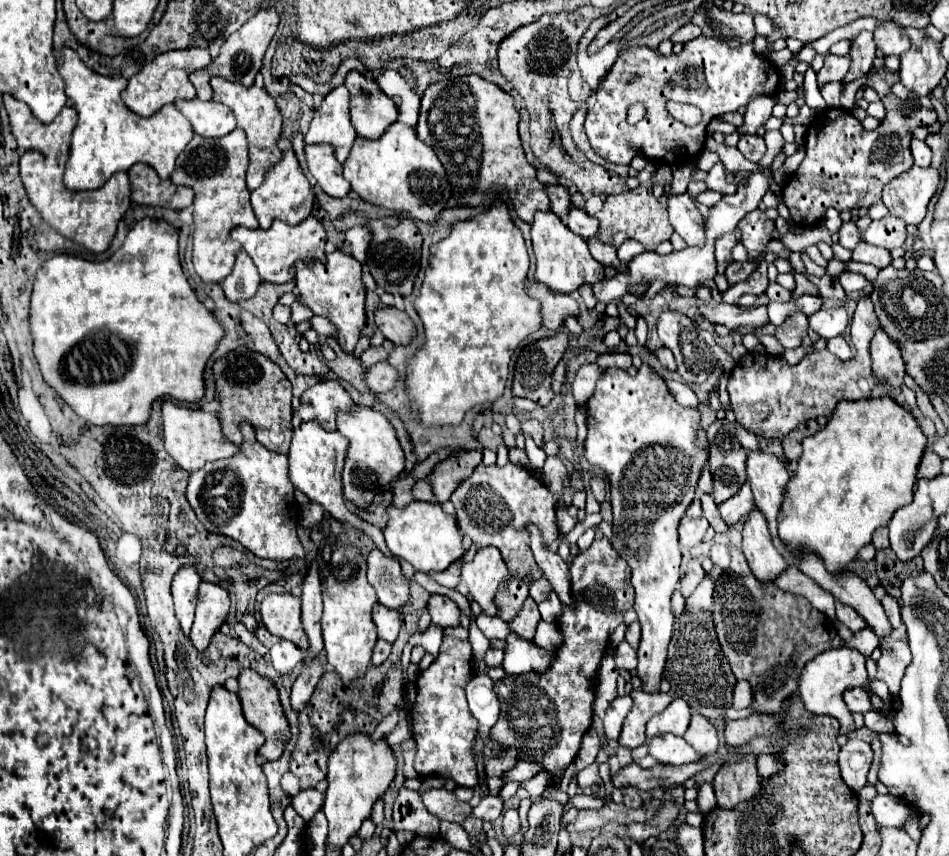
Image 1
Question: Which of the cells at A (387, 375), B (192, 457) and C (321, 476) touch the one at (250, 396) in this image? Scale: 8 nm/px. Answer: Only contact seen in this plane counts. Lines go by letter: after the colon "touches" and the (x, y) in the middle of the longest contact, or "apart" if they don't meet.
A: apart
B: touches (221, 432)
C: touches (290, 441)

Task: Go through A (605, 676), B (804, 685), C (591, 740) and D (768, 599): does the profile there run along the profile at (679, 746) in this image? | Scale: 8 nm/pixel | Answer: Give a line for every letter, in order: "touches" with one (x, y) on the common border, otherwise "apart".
A: apart
B: apart
C: apart
D: apart

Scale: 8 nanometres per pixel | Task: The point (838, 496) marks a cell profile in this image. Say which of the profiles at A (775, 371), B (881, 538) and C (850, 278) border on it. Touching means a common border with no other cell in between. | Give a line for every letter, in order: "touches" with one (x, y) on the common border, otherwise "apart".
A: touches (848, 400)
B: touches (875, 530)
C: apart

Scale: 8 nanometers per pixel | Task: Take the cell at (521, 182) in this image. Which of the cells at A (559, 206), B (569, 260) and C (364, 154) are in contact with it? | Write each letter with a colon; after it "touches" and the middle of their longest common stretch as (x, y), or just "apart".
A: touches (547, 197)
B: touches (535, 213)
C: touches (437, 159)

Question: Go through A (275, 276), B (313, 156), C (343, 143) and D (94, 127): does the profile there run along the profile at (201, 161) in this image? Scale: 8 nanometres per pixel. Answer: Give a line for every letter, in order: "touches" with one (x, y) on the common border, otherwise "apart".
A: touches (235, 228)
B: apart
C: apart
D: touches (178, 155)

